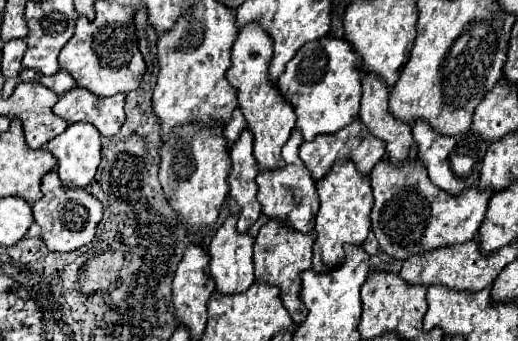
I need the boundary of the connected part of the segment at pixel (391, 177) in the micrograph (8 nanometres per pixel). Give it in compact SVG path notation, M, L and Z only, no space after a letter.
M384 158L372 168L370 178L374 188L374 208L370 214L372 230L380 248L400 260L440 246L472 240L478 234L488 200L494 192L492 188L480 190L478 186L470 186L458 196L448 194L430 182L426 166L418 158L406 158L400 164Z

